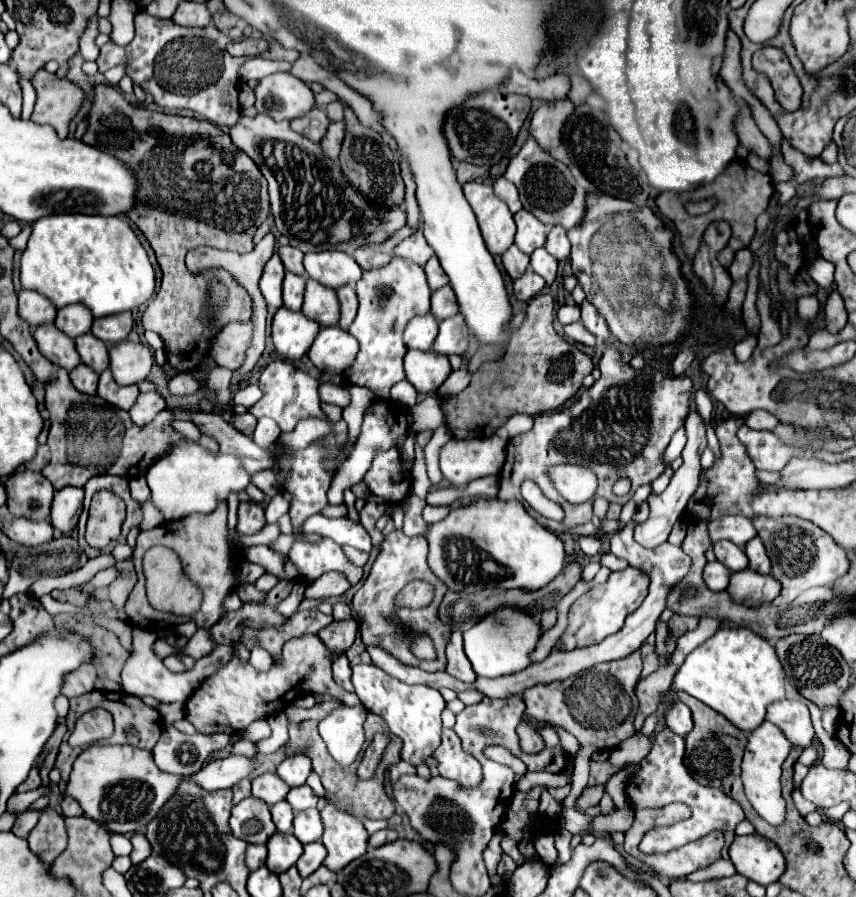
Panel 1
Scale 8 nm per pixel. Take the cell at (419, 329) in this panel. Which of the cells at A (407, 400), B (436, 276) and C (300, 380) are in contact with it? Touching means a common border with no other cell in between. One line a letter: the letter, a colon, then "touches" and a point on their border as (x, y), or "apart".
A: apart
B: apart
C: apart

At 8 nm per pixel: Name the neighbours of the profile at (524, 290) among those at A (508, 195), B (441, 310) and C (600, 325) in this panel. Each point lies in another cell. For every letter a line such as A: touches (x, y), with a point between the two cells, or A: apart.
A: apart
B: apart
C: apart

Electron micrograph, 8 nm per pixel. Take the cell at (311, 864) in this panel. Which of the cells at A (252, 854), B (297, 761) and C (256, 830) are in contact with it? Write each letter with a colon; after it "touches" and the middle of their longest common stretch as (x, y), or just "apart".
A: apart
B: apart
C: apart

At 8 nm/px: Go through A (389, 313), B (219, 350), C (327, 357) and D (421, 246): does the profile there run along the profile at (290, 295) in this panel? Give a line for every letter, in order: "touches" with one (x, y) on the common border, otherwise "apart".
A: apart
B: apart
C: apart
D: apart

